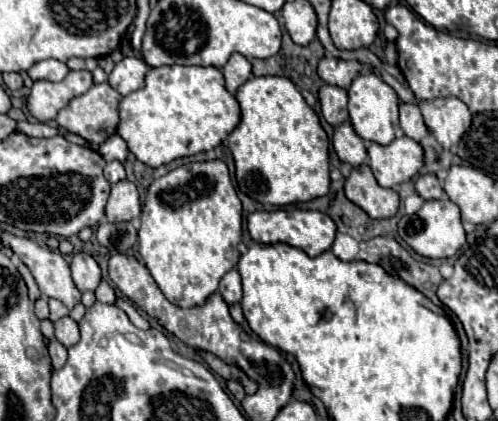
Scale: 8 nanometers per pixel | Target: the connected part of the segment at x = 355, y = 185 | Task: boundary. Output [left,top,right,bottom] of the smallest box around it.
[345,164,399,218]

